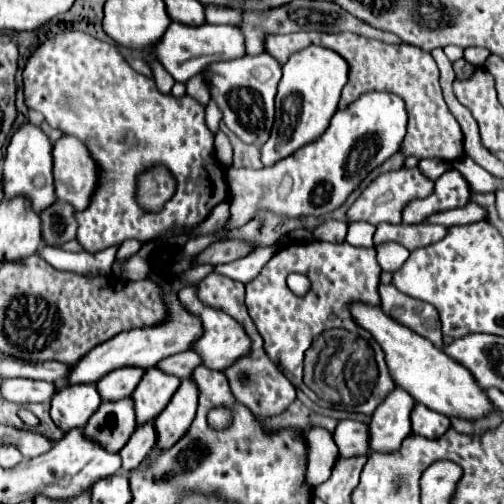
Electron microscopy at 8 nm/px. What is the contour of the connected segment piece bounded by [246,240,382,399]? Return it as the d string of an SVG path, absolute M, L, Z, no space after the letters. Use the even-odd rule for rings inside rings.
M288 242L274 252L270 262L260 270L260 274L246 284L246 306L252 320L258 326L258 332L264 338L264 348L272 361L280 366L280 370L296 387L310 399L315 394L303 383L304 353L312 340L320 334L320 322L324 322L324 330L328 328L344 328L360 334L362 338L372 338L364 328L360 328L350 308L356 302L364 302L370 306L380 306L378 286L380 286L382 268L376 260L376 248L354 248L346 242ZM290 272L300 272L310 280L310 292L302 298L294 296L286 288L286 276Z

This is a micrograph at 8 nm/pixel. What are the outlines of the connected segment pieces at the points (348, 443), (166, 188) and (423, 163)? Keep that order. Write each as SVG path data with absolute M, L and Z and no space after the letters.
M340 420L336 430L334 430L334 442L338 446L340 456L358 456L358 454L368 454L370 444L368 444L368 424L356 422L356 420Z
M164 166L150 168L142 178L138 178L138 200L146 210L158 212L164 202L172 198L176 190L176 182L172 174Z
M420 160L420 170L430 180L438 180L448 168L452 168L452 166L450 166L450 162L444 162L444 160Z

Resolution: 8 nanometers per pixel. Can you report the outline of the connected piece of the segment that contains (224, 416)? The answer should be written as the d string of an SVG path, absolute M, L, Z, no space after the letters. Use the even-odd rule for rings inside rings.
M214 408L210 414L208 414L208 422L214 426L214 428L224 428L228 426L228 420L230 420L230 412L226 408Z

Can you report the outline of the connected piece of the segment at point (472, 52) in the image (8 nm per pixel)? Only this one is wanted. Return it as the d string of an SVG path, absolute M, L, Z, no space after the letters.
M474 46L474 48L466 48L466 50L464 50L464 58L466 58L470 64L476 64L476 66L482 66L488 56L490 56L490 52L488 52L486 48Z

